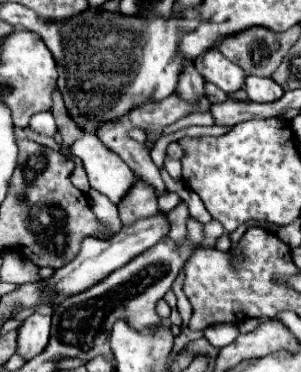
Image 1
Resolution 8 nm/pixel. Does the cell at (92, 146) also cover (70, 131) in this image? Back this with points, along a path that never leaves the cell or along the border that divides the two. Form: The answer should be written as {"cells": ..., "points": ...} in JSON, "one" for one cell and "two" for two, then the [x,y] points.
{"cells":"two","points":[[83,166],[82,159],[72,154],[70,148],[85,131]]}

